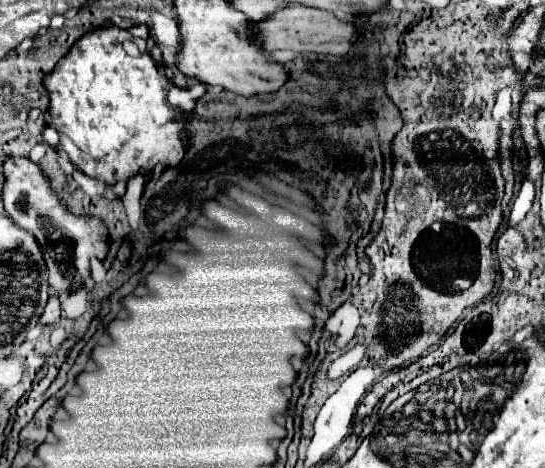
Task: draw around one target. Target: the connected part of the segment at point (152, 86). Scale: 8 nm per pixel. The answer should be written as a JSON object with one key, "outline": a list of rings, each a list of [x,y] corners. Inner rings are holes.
{"outline":[[[119,27],[89,31],[57,63],[55,71],[45,77],[45,87],[51,97],[51,127],[57,129],[65,153],[85,175],[99,179],[105,185],[115,185],[119,181],[127,183],[129,177],[135,177],[141,171],[143,175],[151,175],[157,163],[163,165],[163,169],[175,167],[189,147],[189,131],[181,125],[183,113],[167,103],[169,79],[149,55],[137,59],[127,55],[123,49],[125,39],[133,39],[133,35]]]}

